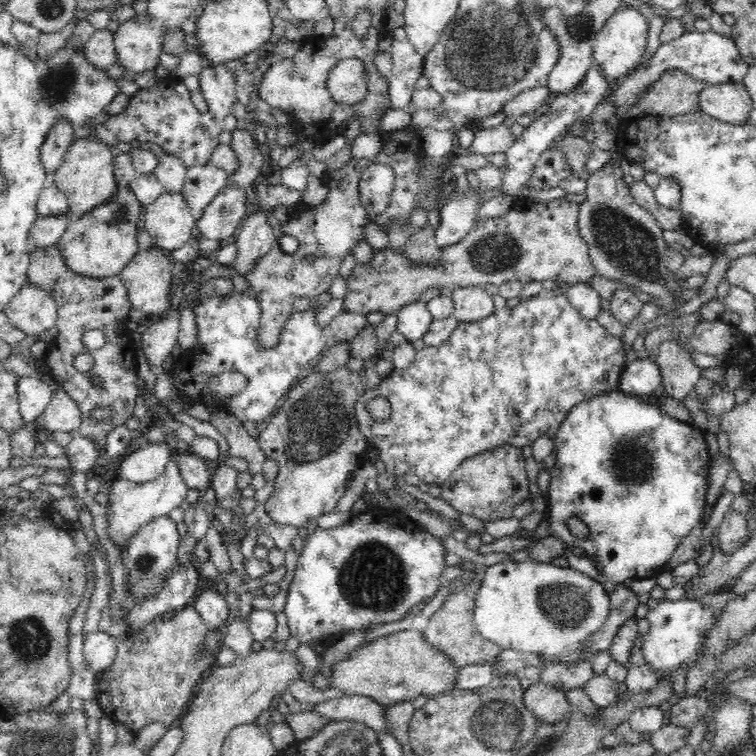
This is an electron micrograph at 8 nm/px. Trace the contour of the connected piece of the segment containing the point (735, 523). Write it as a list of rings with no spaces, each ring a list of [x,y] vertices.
[[[734,509],[724,515],[721,525],[715,533],[715,544],[719,544],[722,553],[730,554],[738,548],[740,540],[744,539],[748,533],[748,524],[742,512]]]

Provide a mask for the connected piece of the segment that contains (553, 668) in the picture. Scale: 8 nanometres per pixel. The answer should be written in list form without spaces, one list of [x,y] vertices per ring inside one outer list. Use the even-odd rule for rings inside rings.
[[[590,661],[580,662],[577,666],[566,664],[544,663],[541,666],[541,681],[562,692],[583,687],[594,676]]]

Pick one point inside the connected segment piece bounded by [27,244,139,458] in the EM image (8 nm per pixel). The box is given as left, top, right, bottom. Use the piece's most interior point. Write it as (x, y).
(83, 303)

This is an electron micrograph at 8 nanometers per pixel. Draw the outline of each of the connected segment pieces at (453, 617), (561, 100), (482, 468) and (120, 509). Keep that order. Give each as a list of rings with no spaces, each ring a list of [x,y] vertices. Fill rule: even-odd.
[[[478,580],[476,582],[468,581],[462,590],[458,590],[456,594],[448,595],[444,605],[430,616],[428,624],[422,632],[426,641],[430,645],[434,645],[436,649],[440,649],[440,653],[446,653],[446,657],[450,657],[450,661],[459,669],[468,664],[494,663],[502,652],[502,647],[484,639],[474,624],[475,599],[479,588],[480,582]]]
[[[593,62],[588,74],[586,74],[586,80],[579,87],[550,99],[547,106],[537,114],[534,122],[525,127],[524,132],[517,137],[514,144],[505,152],[507,170],[503,173],[501,192],[506,196],[515,196],[520,192],[522,186],[527,186],[527,182],[532,176],[541,154],[550,148],[556,138],[568,132],[570,126],[576,123],[579,118],[590,118],[593,110],[607,94],[608,85],[601,68]]]
[[[498,446],[496,449],[468,458],[441,485],[441,498],[460,514],[476,516],[485,522],[512,518],[513,512],[530,497],[523,448]]]
[[[173,449],[166,470],[155,481],[135,483],[116,476],[111,484],[108,494],[108,504],[106,505],[108,507],[108,511],[106,511],[107,531],[110,541],[125,554],[129,540],[136,534],[136,531],[149,520],[168,515],[170,510],[180,507],[184,500],[186,500],[188,489],[184,477],[180,475]]]

